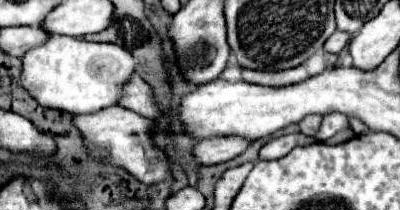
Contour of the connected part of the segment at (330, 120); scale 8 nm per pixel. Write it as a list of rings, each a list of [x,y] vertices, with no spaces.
[[[329,113],[329,115],[323,115],[323,121],[321,121],[321,127],[315,135],[317,141],[327,141],[329,137],[333,137],[335,133],[347,129],[349,123],[347,123],[347,117],[343,113]]]

